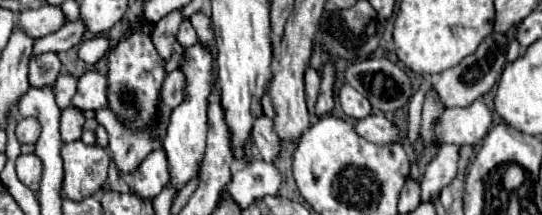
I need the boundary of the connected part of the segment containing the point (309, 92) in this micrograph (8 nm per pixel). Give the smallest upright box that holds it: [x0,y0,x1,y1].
[305,69,319,113]

